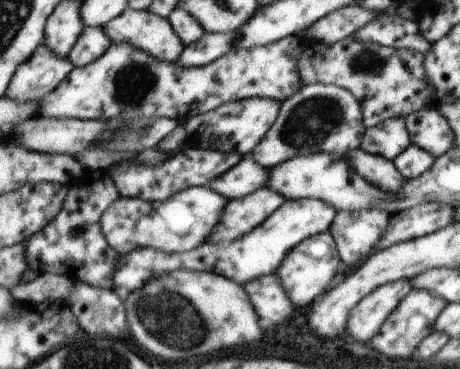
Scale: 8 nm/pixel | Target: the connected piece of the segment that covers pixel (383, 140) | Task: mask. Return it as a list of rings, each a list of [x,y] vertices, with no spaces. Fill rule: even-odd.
[[[403,118],[386,119],[377,127],[365,127],[360,143],[363,152],[392,161],[412,144]]]

